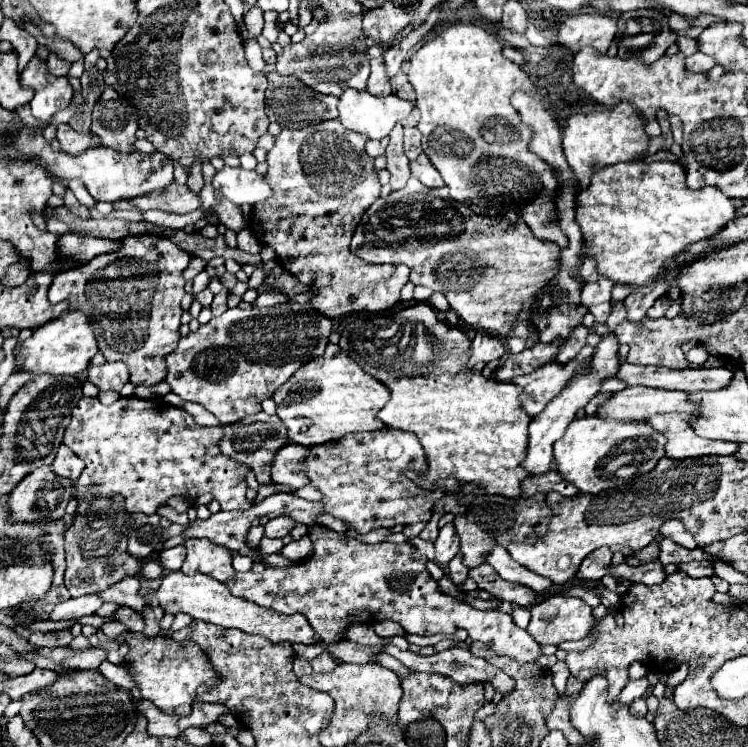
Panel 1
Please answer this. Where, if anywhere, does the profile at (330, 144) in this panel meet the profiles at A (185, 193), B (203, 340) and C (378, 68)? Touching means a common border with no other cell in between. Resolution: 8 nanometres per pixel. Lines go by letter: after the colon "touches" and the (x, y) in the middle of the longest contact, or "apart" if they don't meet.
A: apart
B: touches (321, 312)
C: apart

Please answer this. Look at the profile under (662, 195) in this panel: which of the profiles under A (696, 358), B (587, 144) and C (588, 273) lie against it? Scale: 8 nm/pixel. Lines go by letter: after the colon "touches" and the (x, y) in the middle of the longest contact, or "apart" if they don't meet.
A: apart
B: touches (619, 161)
C: touches (595, 262)

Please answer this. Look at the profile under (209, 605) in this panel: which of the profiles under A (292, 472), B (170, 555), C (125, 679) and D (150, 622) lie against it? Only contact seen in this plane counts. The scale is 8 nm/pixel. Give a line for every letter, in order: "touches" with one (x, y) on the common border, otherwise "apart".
A: apart
B: touches (172, 570)
C: apart
D: touches (158, 602)

